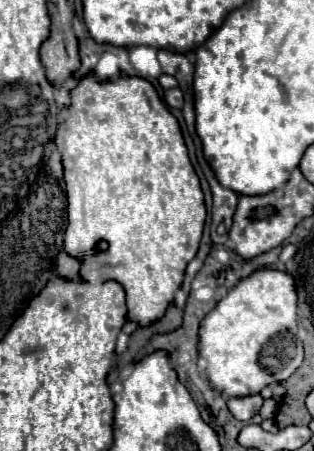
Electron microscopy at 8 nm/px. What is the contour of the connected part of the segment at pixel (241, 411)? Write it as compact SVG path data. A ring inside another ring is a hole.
M248 395L240 399L228 399L228 409L238 421L250 421L254 415L262 409L262 397L260 395Z

